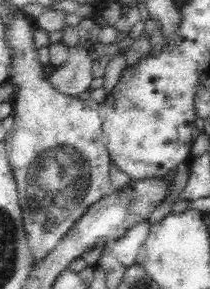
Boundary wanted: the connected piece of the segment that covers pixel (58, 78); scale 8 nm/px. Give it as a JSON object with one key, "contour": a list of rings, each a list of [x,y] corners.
{"contour":[[[80,45],[70,48],[65,64],[58,66],[48,80],[64,95],[78,97],[81,92],[89,90],[94,79],[91,75],[92,60],[87,49]]]}

